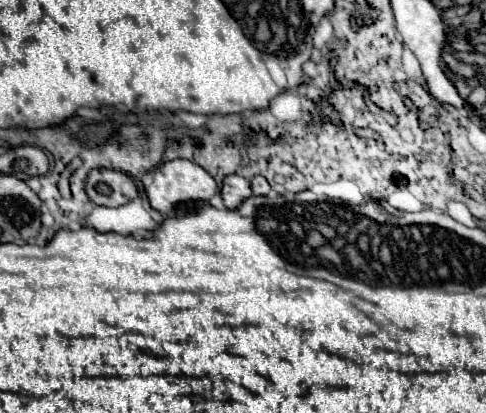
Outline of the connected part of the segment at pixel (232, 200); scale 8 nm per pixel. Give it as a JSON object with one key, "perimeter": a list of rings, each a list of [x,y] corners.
{"perimeter":[[[227,175],[223,179],[223,187],[221,187],[221,197],[227,209],[237,209],[241,201],[245,201],[247,197],[251,197],[251,187],[249,181],[241,175]]]}

